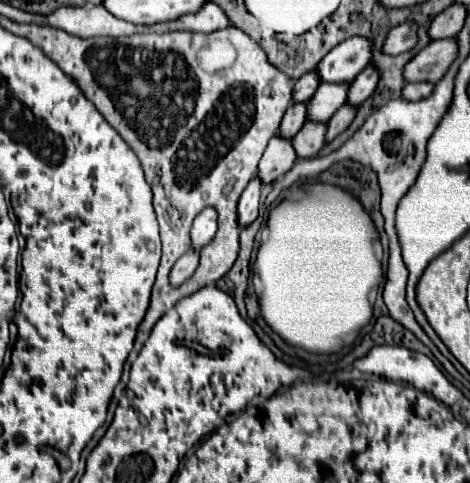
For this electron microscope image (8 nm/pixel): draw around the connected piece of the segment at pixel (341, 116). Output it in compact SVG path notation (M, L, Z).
M342 106L330 120L328 120L328 130L326 130L326 142L332 142L340 132L344 132L350 122L356 116L356 108L350 110L350 106Z

